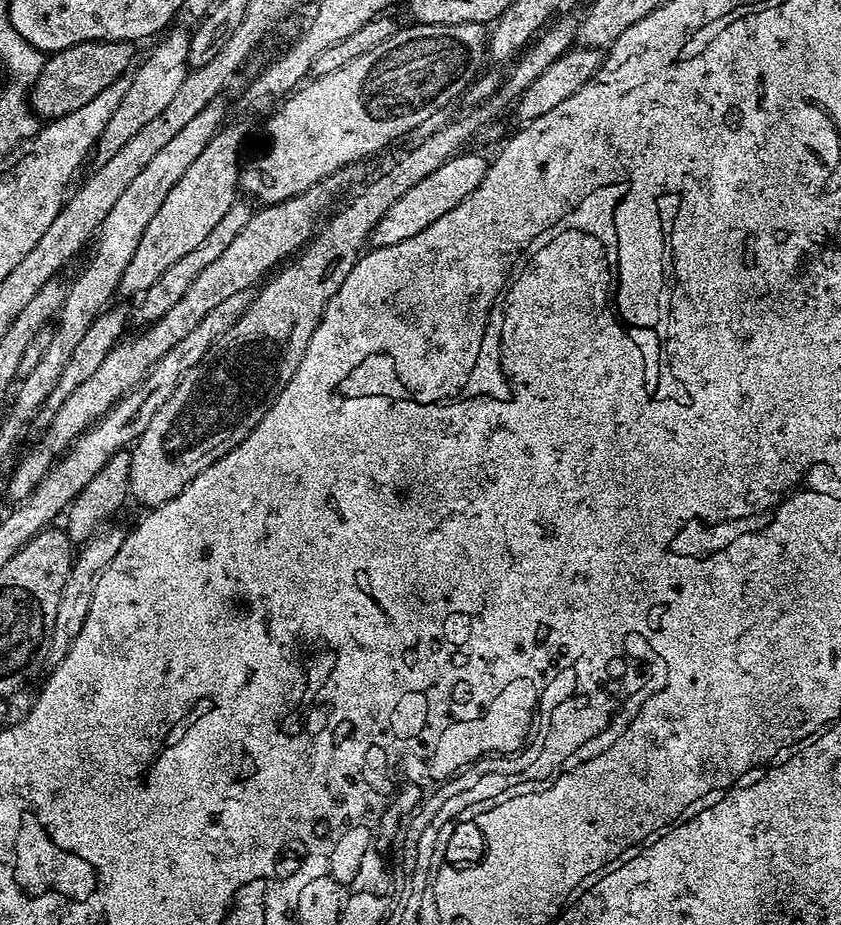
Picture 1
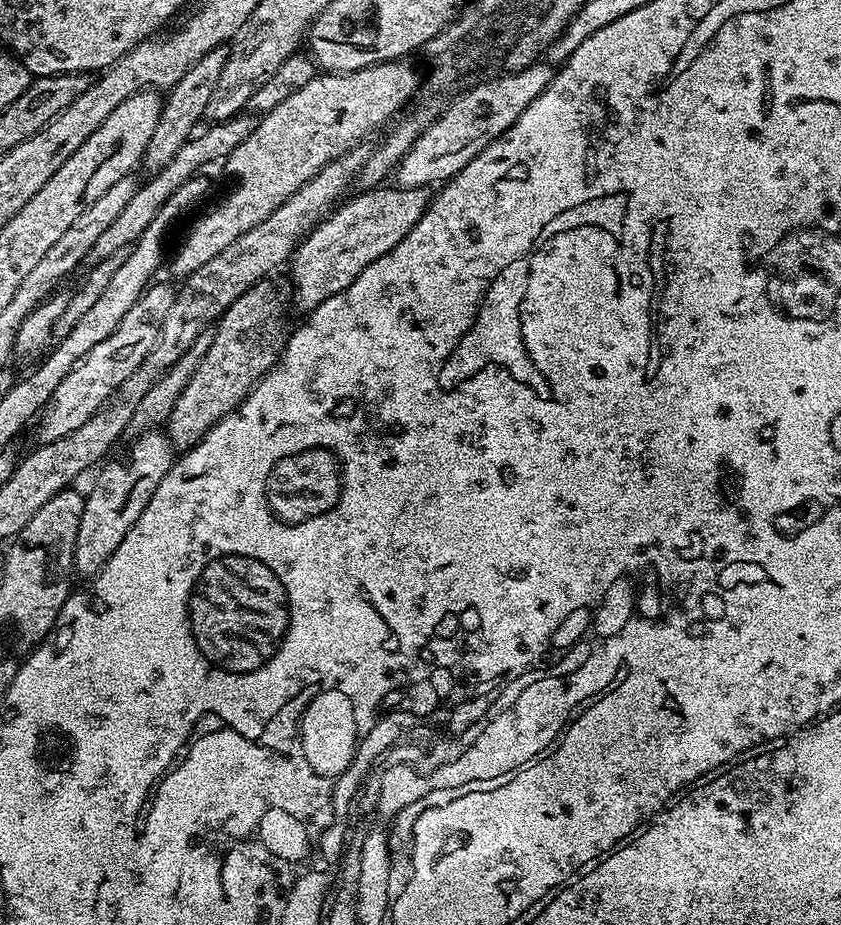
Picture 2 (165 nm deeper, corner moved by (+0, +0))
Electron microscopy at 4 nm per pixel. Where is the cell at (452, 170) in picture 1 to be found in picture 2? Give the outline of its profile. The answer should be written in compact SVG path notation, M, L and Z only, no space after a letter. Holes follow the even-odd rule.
M388 187L357 191L353 200L345 199L339 206L333 207L301 240L290 261L296 304L301 313L311 312L326 302L326 298L334 298L334 294L346 290L346 286L350 286L350 282L354 282L354 278L358 278L370 262L394 250L394 246L398 246L398 242L402 242L414 226L418 226L418 220L428 210L434 197L428 188Z

